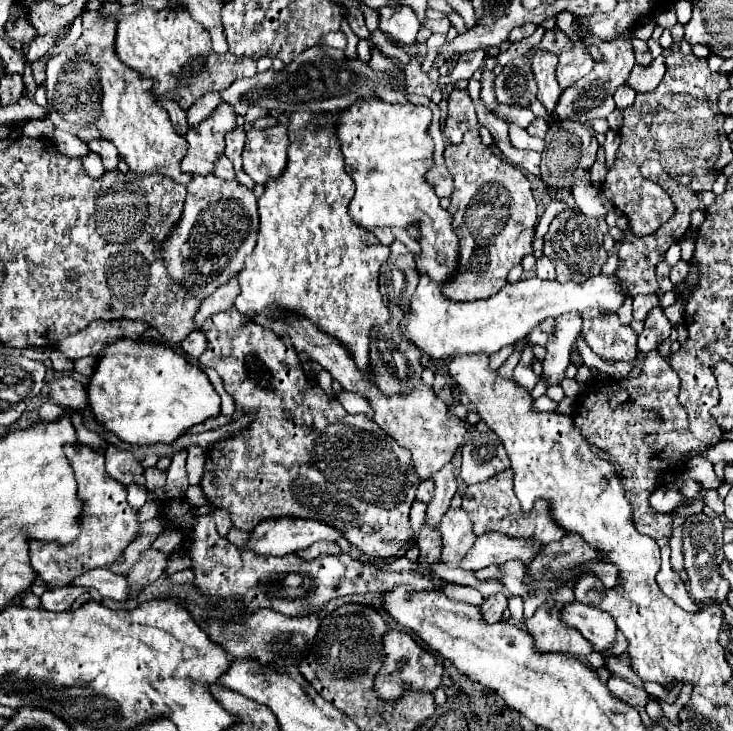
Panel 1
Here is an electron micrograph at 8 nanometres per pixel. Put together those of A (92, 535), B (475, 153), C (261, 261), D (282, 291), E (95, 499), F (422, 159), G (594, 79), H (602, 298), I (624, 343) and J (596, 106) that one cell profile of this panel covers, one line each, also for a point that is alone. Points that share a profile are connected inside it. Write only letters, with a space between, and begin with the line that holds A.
A E
B
C D
F
G J
H
I

